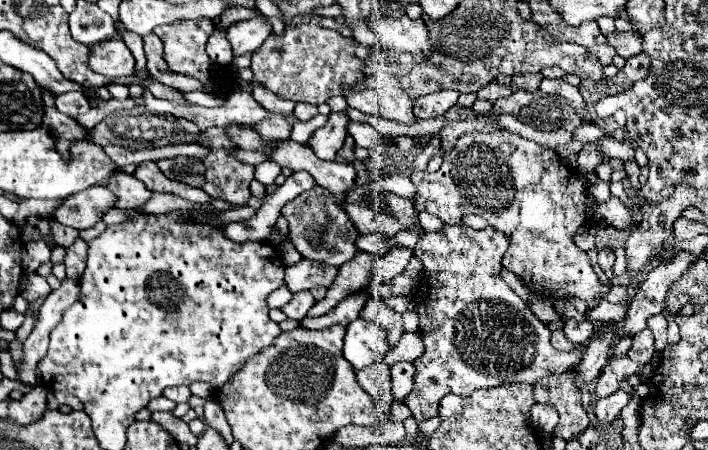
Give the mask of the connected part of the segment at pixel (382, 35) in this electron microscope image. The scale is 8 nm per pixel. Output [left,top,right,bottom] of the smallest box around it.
[373,16,429,54]

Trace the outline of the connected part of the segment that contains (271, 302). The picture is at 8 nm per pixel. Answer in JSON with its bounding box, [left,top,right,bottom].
[267,284,293,309]

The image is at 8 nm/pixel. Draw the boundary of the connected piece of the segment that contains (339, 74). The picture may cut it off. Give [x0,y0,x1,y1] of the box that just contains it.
[253,16,371,104]

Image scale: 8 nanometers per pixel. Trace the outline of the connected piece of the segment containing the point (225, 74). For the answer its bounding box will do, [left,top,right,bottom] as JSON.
[153,20,235,88]

